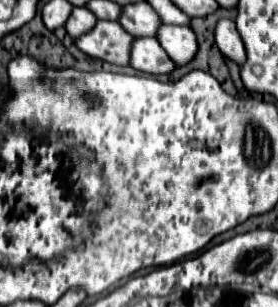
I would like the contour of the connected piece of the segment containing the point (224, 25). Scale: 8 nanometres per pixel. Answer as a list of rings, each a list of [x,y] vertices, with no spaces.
[[[221,19],[217,23],[217,29],[215,29],[215,41],[217,41],[217,47],[221,49],[221,53],[235,61],[237,65],[243,65],[245,63],[245,47],[243,47],[243,41],[239,37],[239,31],[235,27],[235,21],[231,19]]]

